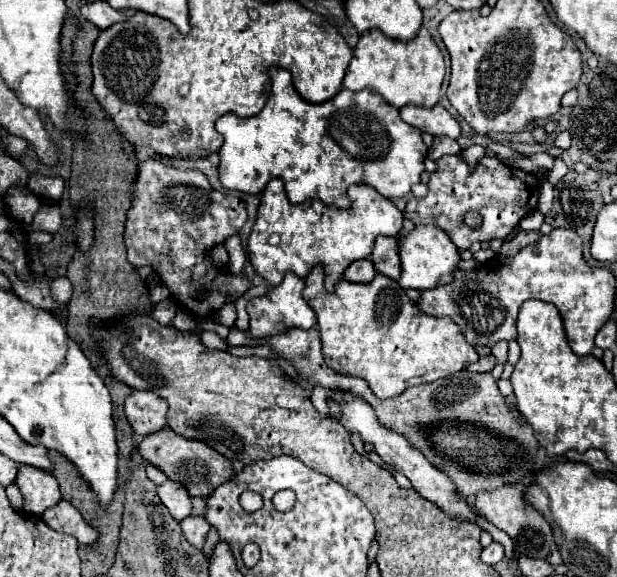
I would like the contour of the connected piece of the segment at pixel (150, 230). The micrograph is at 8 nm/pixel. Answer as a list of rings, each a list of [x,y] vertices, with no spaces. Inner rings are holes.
[[[160,160],[140,162],[136,182],[132,186],[132,206],[128,210],[126,230],[124,230],[128,262],[136,268],[152,266],[160,276],[160,284],[168,288],[170,296],[178,304],[186,306],[198,318],[208,318],[216,314],[222,306],[236,302],[250,288],[250,282],[244,272],[234,276],[224,266],[212,264],[208,258],[210,250],[222,244],[226,238],[234,236],[244,226],[244,222],[246,222],[246,204],[236,196],[226,196],[214,190],[202,172],[178,170],[178,168],[166,166]]]

